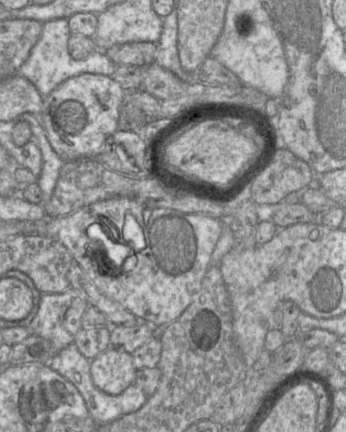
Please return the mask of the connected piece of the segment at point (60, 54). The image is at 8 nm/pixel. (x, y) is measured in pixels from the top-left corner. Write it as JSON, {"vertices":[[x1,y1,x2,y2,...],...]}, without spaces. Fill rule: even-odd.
{"vertices":[[66,18,44,23,40,39,32,48,28,59,16,73,31,81,43,98,72,77,84,73,112,76,118,68,104,51,98,49,83,60,73,59,68,51,68,42,71,35,69,22]]}

